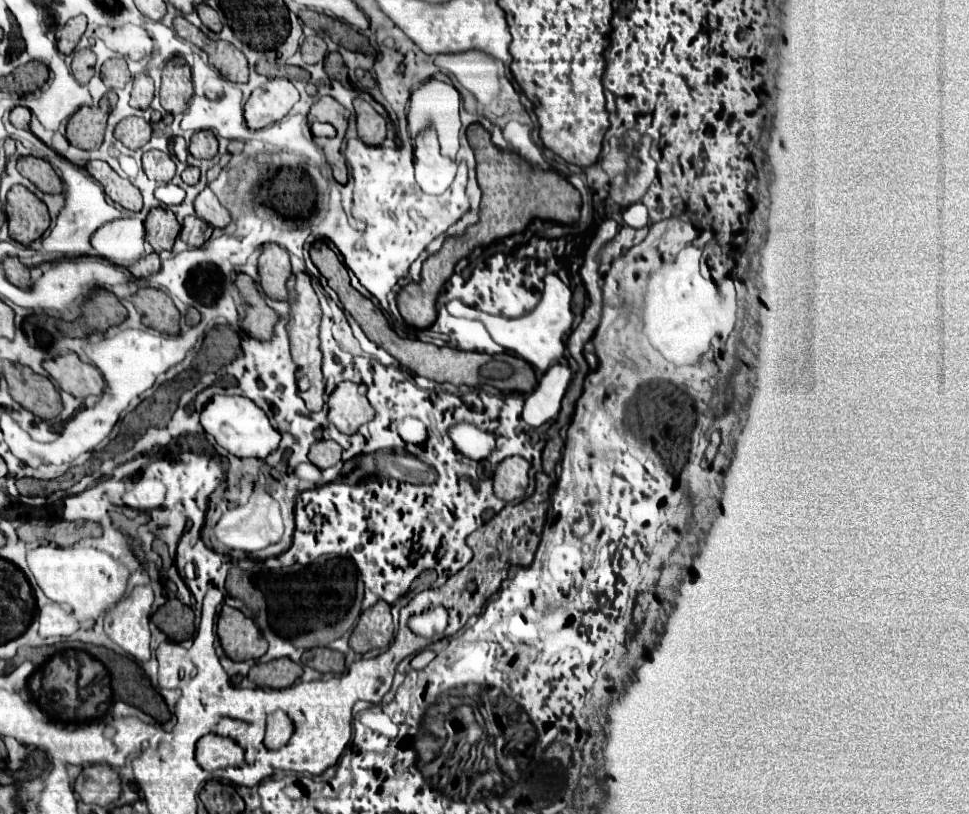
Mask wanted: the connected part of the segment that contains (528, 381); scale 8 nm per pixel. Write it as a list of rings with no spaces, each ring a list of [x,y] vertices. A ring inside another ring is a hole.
[[[508,355],[508,363],[512,365],[514,373],[512,373],[508,379],[492,381],[492,385],[494,385],[496,389],[500,389],[500,391],[520,391],[520,393],[530,393],[530,391],[534,389],[534,385],[536,385],[534,369],[532,369],[526,361],[518,359],[518,357],[514,357],[514,355]]]

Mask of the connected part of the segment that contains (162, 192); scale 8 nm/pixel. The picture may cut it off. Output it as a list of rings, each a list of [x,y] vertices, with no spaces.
[[[172,183],[157,187],[155,194],[160,202],[159,207],[162,207],[164,209],[168,209],[165,207],[170,207],[171,205],[181,204],[186,196],[185,191],[182,188]]]

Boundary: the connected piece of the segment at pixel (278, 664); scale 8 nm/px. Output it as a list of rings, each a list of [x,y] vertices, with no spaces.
[[[288,657],[272,659],[268,663],[256,663],[248,671],[250,681],[254,681],[258,687],[272,687],[272,689],[288,687],[300,675],[302,675],[302,667]]]

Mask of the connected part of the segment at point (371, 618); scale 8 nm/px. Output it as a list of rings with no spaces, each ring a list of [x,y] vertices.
[[[378,601],[360,615],[360,621],[350,635],[350,647],[360,653],[366,653],[370,649],[386,649],[392,637],[394,625],[390,605],[386,605],[386,601]]]

